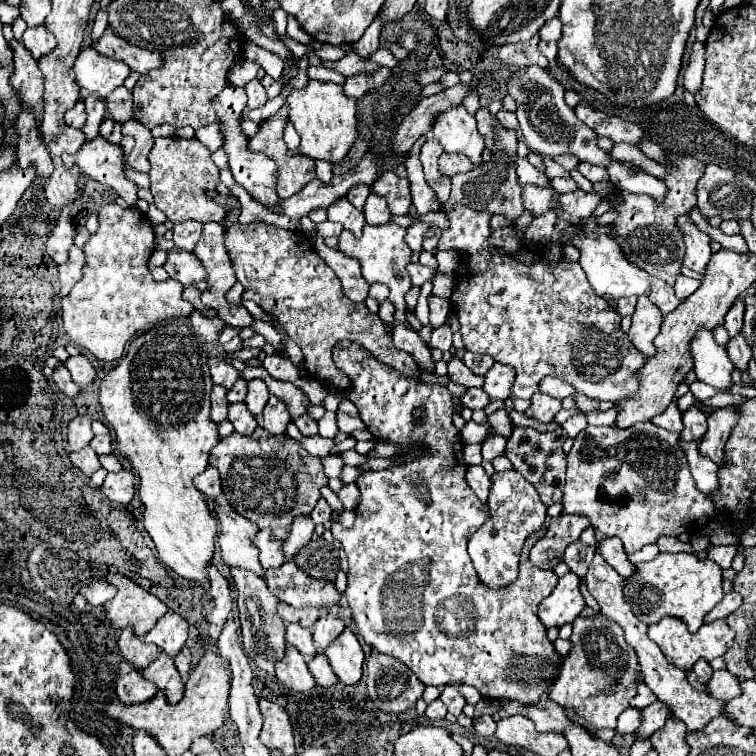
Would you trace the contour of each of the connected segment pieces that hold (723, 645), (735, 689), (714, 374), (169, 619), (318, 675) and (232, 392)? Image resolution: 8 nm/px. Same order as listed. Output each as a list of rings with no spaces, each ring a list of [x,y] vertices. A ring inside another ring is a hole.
[[[664,618],[658,624],[652,624],[648,628],[648,636],[660,646],[662,654],[666,656],[666,660],[670,664],[678,666],[680,670],[690,670],[694,666],[694,662],[700,660],[700,658],[704,658],[706,662],[712,662],[714,658],[724,656],[724,652],[728,648],[732,648],[732,642],[734,642],[734,632],[728,628],[728,624],[724,620],[702,624],[696,634],[690,634],[690,632],[686,632],[684,624],[680,624],[680,620]]]
[[[720,670],[720,672],[714,672],[710,682],[708,682],[708,688],[706,692],[716,698],[716,700],[722,700],[722,702],[728,702],[736,696],[740,696],[740,680],[736,680],[736,676],[728,674],[726,670]]]
[[[698,330],[690,342],[690,356],[694,360],[696,378],[724,392],[730,388],[734,364],[728,358],[728,352],[714,340],[710,330]]]
[[[170,610],[156,622],[156,626],[142,640],[146,644],[158,646],[162,652],[174,658],[176,652],[180,652],[180,648],[184,646],[186,638],[188,638],[188,622],[180,614]]]
[[[318,652],[314,658],[310,658],[308,660],[308,668],[310,668],[312,676],[316,678],[316,682],[320,686],[332,686],[338,680],[336,674],[334,674],[334,670],[328,664],[328,658],[324,656],[324,652]]]
[[[238,378],[236,380],[236,384],[228,390],[228,394],[226,394],[226,398],[230,400],[230,402],[244,402],[244,396],[246,396],[246,380],[244,378]]]

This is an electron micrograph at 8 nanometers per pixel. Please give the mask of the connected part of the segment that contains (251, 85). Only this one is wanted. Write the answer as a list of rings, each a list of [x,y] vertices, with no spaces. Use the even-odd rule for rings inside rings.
[[[254,78],[254,80],[250,80],[246,86],[244,86],[244,90],[246,90],[246,94],[248,94],[248,108],[252,110],[252,108],[260,108],[260,106],[264,106],[266,104],[266,90],[264,90],[264,86],[260,84],[260,80],[258,78]]]

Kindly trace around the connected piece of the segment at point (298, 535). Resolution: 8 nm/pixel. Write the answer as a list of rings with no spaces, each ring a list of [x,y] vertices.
[[[296,516],[292,526],[290,526],[288,536],[284,538],[284,556],[286,556],[286,560],[290,560],[304,544],[308,544],[312,534],[314,534],[312,518],[310,516]]]

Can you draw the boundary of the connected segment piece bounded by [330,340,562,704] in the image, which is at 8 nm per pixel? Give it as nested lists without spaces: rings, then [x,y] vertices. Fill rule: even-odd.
[[[340,340],[332,348],[332,360],[336,368],[350,378],[354,394],[346,394],[346,398],[354,402],[360,420],[364,420],[374,438],[390,444],[410,444],[412,448],[408,452],[416,452],[418,448],[426,450],[424,456],[414,456],[394,468],[362,474],[356,480],[360,502],[354,510],[356,520],[352,528],[346,530],[340,524],[330,528],[334,538],[342,542],[350,562],[346,600],[358,624],[358,634],[378,652],[402,660],[426,686],[462,682],[474,686],[484,698],[508,698],[520,704],[532,704],[540,696],[546,696],[562,658],[556,654],[554,644],[548,642],[546,628],[536,616],[538,604],[558,582],[552,570],[540,570],[528,560],[528,552],[540,540],[542,530],[528,536],[522,546],[516,582],[500,590],[484,588],[466,552],[466,542],[488,518],[488,508],[466,484],[464,474],[468,466],[464,462],[464,444],[452,424],[454,410],[448,388],[440,382],[430,384],[420,378],[410,378],[378,362],[366,348],[350,340]],[[414,410],[422,410],[422,418],[416,418]]]

